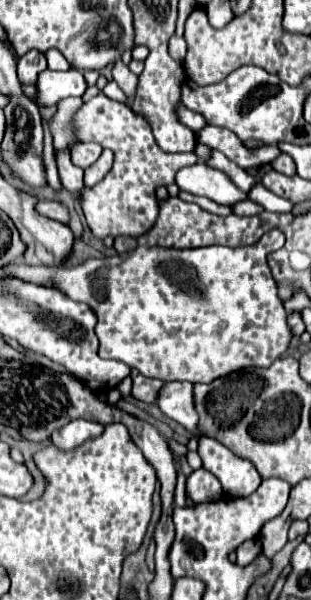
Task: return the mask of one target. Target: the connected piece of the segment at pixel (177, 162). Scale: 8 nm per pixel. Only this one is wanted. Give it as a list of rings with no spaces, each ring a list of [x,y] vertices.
[[[103,93],[83,103],[81,111],[73,115],[73,123],[77,123],[77,139],[81,139],[81,143],[95,141],[115,153],[109,173],[91,189],[85,187],[79,195],[89,229],[99,239],[105,239],[107,235],[143,235],[155,225],[159,213],[155,187],[171,185],[181,167],[197,163],[197,155],[161,151],[153,139],[149,123],[141,115],[133,113],[131,107],[111,101]]]

